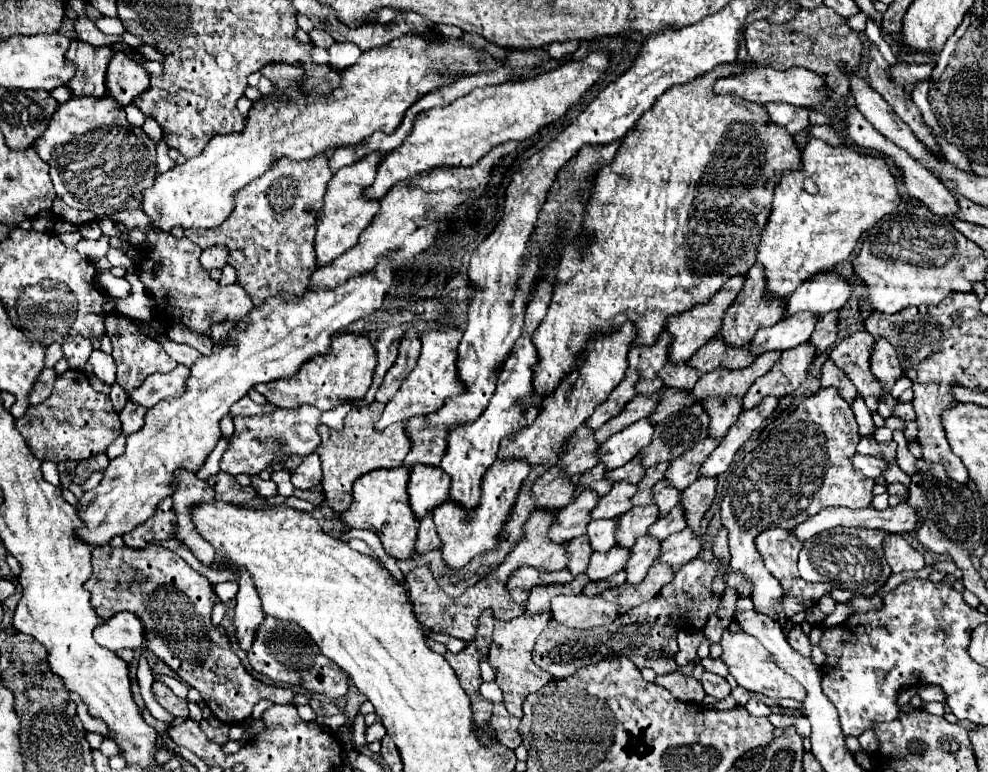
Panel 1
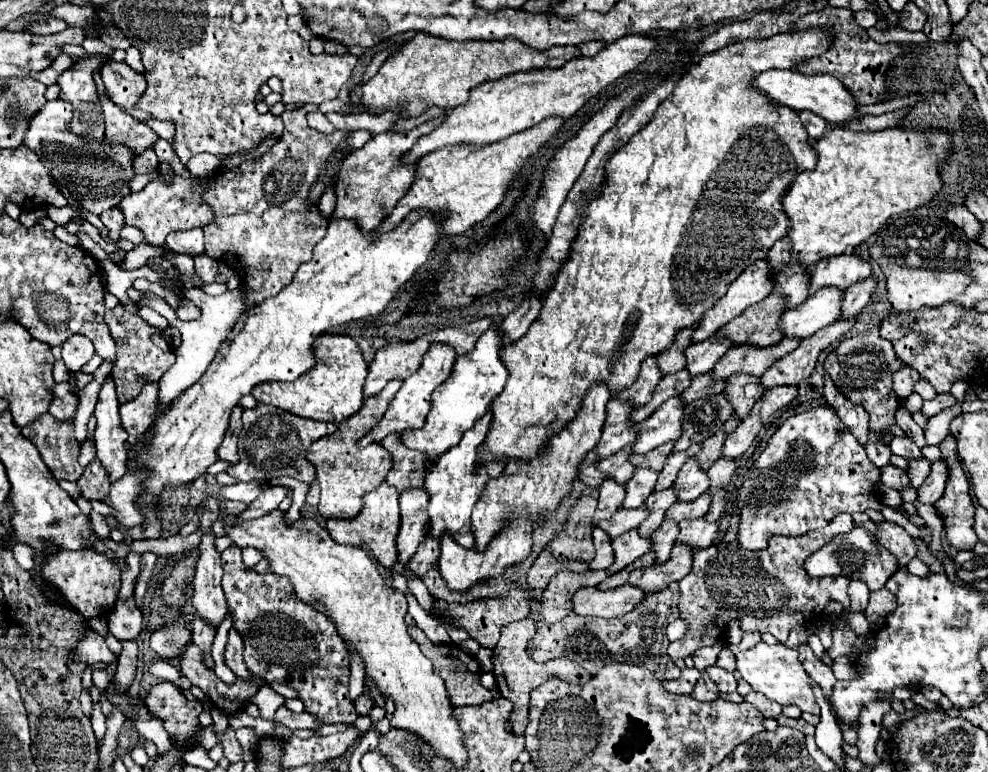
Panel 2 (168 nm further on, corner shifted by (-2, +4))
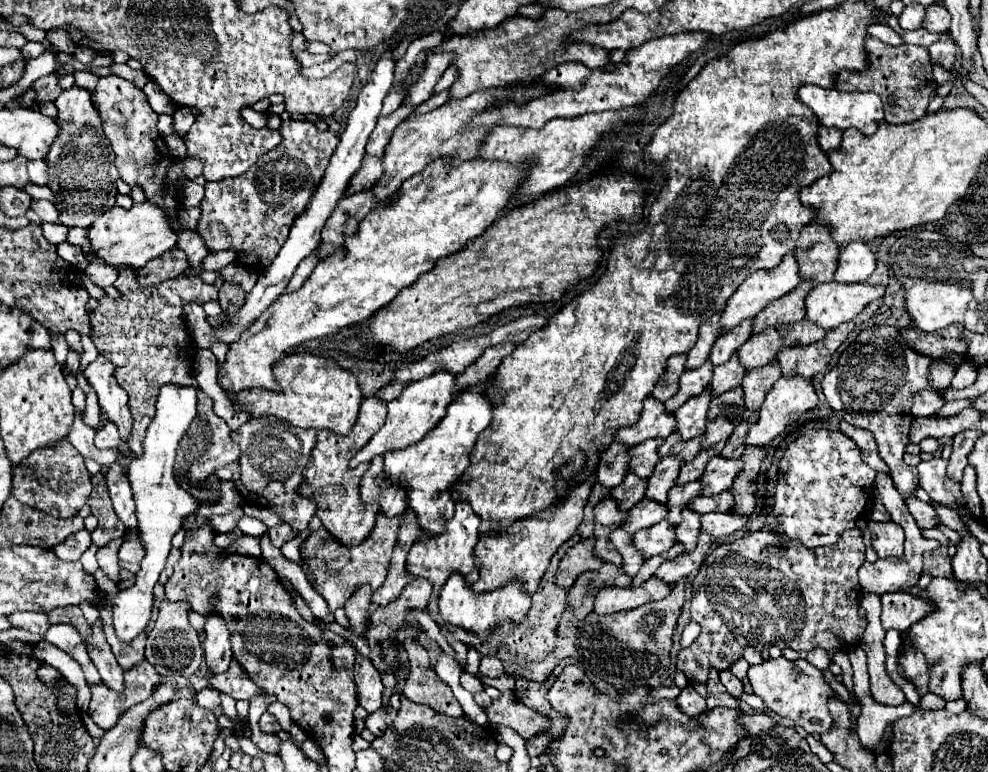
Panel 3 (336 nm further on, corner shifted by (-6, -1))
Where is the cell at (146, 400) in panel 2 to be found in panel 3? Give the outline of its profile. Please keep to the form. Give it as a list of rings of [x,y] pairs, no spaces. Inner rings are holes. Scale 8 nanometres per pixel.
[[[106,423],[94,437],[94,445],[98,449],[114,449],[120,445],[120,435],[118,435],[118,427],[114,423]]]

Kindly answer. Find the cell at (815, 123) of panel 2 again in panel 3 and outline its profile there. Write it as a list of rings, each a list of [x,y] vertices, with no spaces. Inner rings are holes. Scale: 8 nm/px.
[[[820,127],[818,133],[818,145],[822,147],[822,151],[828,153],[828,149],[838,149],[840,147],[840,129],[832,129],[832,127]]]

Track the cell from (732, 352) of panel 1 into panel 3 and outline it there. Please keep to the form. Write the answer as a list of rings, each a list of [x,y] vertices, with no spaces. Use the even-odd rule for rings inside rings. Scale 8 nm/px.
[[[800,281],[800,285],[792,293],[786,293],[784,297],[772,301],[764,311],[756,315],[754,333],[760,333],[776,323],[788,325],[804,319],[804,299],[812,287],[812,281]]]

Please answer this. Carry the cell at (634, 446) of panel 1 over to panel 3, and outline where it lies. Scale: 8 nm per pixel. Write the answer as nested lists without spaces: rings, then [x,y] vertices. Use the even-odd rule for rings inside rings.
[[[706,389],[704,393],[688,399],[674,415],[676,415],[676,433],[682,435],[682,439],[694,439],[704,433],[706,429],[706,417],[708,417],[708,405],[712,401],[712,391]]]

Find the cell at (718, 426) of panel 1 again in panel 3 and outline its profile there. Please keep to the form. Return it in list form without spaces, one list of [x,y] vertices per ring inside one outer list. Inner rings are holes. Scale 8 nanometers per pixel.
[[[774,359],[772,365],[766,365],[764,369],[754,369],[750,373],[746,373],[744,381],[742,381],[742,389],[744,389],[744,401],[746,401],[746,409],[750,411],[758,411],[766,393],[772,387],[772,381],[778,381],[780,377],[780,367],[778,361]]]

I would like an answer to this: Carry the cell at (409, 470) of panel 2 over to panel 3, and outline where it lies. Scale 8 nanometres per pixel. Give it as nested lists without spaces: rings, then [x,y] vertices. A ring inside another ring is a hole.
[[[374,457],[370,469],[360,481],[360,497],[364,505],[378,505],[386,517],[396,517],[406,511],[406,491],[400,485],[392,485],[384,479],[384,459]]]

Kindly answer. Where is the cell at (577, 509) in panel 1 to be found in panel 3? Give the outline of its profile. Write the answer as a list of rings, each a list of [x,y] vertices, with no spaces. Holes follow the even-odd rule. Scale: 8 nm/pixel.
[[[628,473],[624,483],[612,489],[612,497],[616,499],[618,507],[622,511],[632,509],[632,505],[636,505],[646,493],[646,479],[636,477],[636,473]]]

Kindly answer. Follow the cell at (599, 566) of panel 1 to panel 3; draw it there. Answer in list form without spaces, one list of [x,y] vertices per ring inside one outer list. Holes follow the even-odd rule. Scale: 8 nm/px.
[[[664,519],[648,529],[642,529],[640,533],[634,533],[634,543],[644,553],[646,559],[652,555],[660,555],[676,543],[674,525],[668,519]]]

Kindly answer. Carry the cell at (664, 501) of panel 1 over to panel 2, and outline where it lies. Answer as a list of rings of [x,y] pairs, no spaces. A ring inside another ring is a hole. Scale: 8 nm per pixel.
[[[690,458],[684,468],[680,470],[680,476],[676,478],[676,484],[672,486],[678,494],[680,502],[688,502],[688,500],[696,500],[700,494],[704,494],[708,490],[708,476],[706,472],[702,472],[696,464],[694,458]]]

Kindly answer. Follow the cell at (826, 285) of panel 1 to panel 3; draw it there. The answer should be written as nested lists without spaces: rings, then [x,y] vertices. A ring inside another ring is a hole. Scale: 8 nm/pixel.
[[[852,241],[840,251],[840,263],[834,273],[838,283],[864,283],[876,267],[876,257],[866,243]]]

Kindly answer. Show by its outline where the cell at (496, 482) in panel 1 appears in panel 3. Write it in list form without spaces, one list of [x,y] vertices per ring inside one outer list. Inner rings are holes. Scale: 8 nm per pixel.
[[[452,573],[450,579],[446,581],[446,585],[440,591],[440,615],[442,621],[454,627],[462,627],[464,631],[470,631],[474,635],[478,635],[482,641],[488,639],[488,635],[494,631],[496,625],[500,625],[502,621],[508,623],[522,623],[530,611],[530,597],[526,593],[522,593],[522,585],[518,581],[512,581],[508,585],[504,585],[498,591],[492,593],[482,593],[482,595],[474,595],[470,591],[470,587],[466,585],[466,581],[458,575]]]

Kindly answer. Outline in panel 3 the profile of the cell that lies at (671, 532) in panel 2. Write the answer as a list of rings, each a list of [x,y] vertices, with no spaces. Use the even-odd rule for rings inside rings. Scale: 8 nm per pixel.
[[[684,509],[682,523],[676,527],[676,539],[686,547],[686,551],[692,551],[698,543],[700,535],[700,515],[692,513],[692,509]]]

